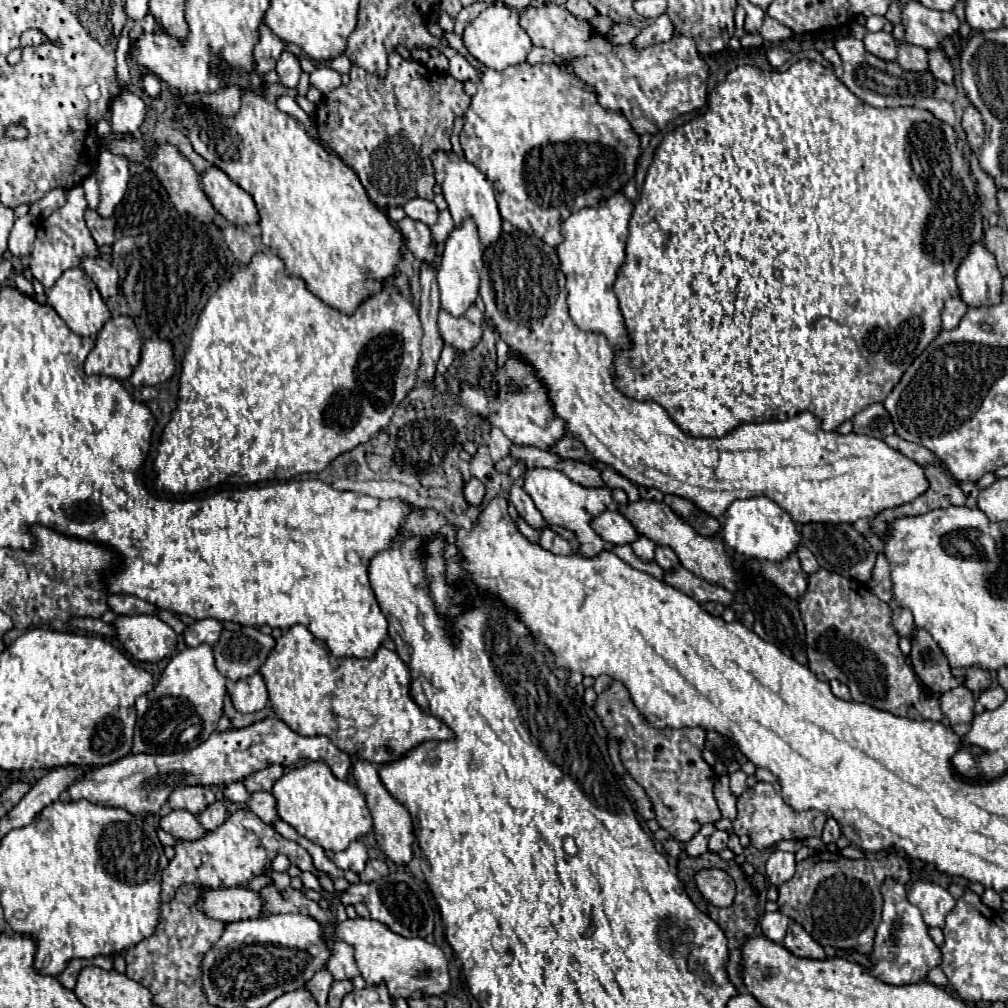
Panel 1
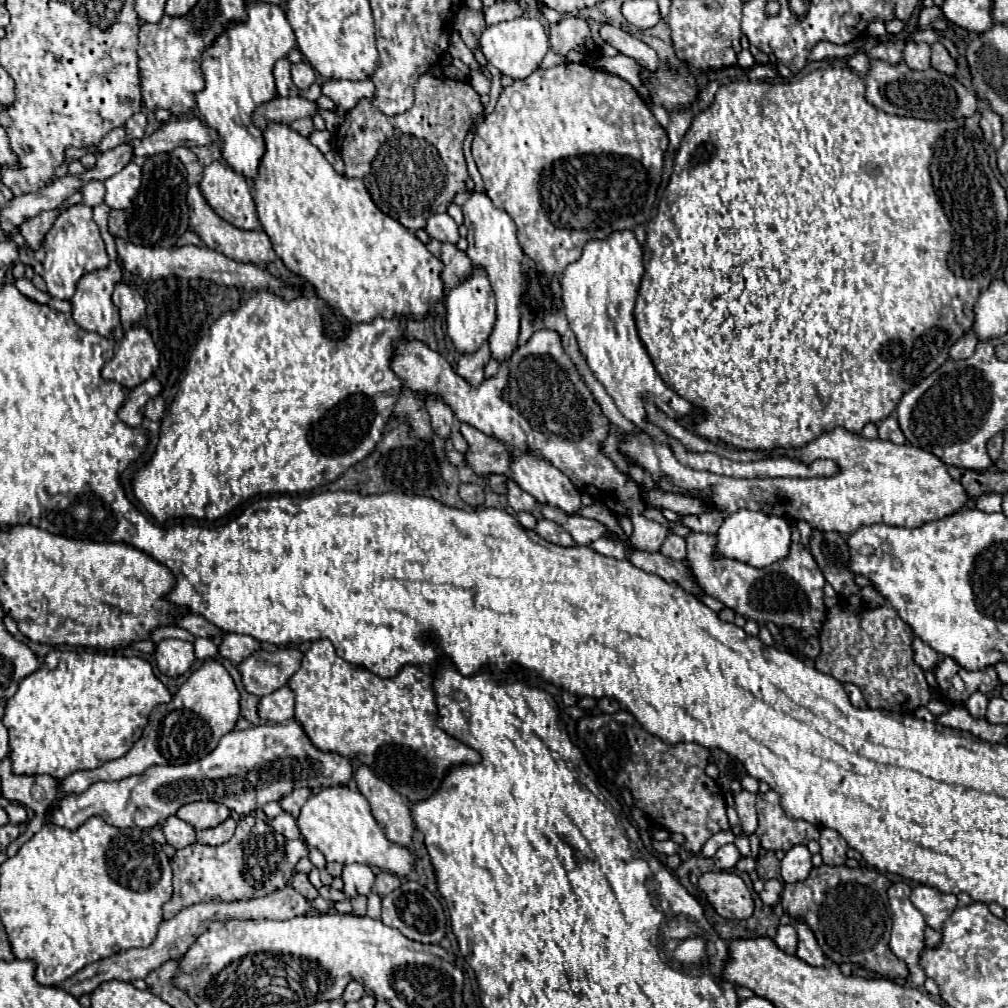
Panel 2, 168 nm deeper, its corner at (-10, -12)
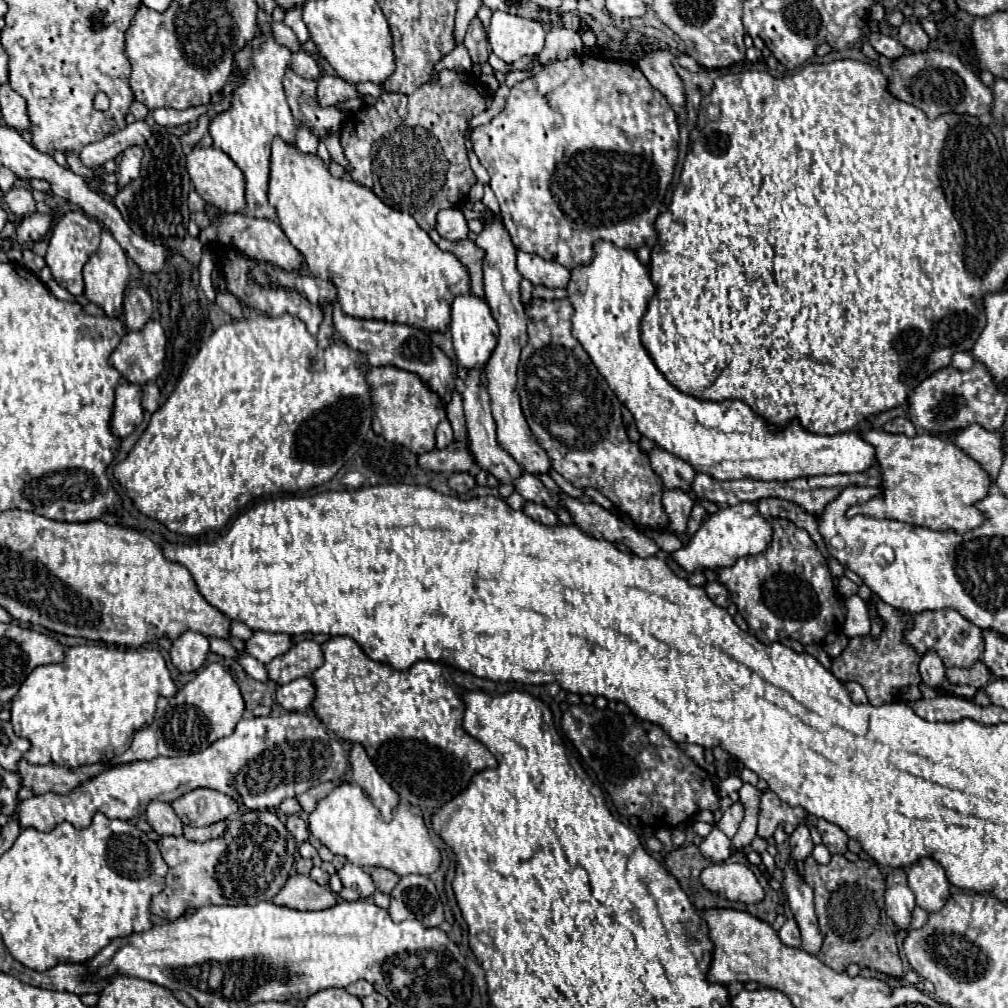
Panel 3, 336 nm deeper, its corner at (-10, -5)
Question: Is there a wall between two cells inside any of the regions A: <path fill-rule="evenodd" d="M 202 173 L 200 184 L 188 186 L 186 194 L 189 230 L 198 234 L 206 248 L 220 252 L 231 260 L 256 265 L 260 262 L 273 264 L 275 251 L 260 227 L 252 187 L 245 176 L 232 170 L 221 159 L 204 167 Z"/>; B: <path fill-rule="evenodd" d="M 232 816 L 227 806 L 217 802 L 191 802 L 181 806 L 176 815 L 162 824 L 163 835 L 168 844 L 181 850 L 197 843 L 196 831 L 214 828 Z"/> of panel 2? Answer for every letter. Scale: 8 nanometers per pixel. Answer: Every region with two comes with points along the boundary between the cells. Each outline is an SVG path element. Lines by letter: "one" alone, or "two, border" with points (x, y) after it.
A: two, border (198, 185), (206, 202), (226, 221), (242, 229), (260, 228)
B: two, border (175, 815), (189, 823), (196, 830)

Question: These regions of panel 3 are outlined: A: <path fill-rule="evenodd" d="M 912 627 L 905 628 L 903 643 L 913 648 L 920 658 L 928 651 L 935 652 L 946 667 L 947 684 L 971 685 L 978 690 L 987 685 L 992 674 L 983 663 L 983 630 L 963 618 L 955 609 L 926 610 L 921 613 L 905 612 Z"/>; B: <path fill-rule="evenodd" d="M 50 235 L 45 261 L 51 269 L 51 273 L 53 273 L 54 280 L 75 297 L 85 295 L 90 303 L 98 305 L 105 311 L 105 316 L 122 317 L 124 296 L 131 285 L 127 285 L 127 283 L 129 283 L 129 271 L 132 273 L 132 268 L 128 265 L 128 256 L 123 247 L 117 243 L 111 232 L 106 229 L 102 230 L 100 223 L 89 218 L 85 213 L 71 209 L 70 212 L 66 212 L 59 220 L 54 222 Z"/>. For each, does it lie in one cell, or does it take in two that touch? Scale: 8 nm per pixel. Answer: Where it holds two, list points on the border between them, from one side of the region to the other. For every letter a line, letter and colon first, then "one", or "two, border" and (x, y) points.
A: two, border (981, 660), (977, 660), (968, 667), (951, 666), (946, 668)
B: two, border (102, 230), (96, 248), (81, 269), (84, 294)

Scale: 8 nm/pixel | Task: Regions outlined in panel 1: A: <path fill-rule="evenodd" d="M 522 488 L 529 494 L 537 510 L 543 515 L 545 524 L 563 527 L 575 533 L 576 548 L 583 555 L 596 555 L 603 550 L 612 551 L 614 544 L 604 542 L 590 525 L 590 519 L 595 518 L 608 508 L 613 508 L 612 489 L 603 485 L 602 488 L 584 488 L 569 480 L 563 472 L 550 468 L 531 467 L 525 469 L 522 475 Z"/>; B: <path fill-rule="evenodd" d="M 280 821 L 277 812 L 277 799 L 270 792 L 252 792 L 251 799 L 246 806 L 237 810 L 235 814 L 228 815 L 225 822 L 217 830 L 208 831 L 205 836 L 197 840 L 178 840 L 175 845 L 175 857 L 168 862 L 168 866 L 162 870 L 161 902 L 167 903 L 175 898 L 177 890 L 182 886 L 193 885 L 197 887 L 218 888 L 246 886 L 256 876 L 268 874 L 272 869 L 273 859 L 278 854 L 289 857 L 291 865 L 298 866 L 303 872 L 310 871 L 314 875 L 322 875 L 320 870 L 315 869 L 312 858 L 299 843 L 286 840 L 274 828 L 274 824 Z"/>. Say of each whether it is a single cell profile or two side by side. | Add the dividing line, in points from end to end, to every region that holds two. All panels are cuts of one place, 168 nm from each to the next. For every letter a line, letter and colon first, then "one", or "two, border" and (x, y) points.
A: one
B: two, border (246, 805), (263, 821), (273, 825)

